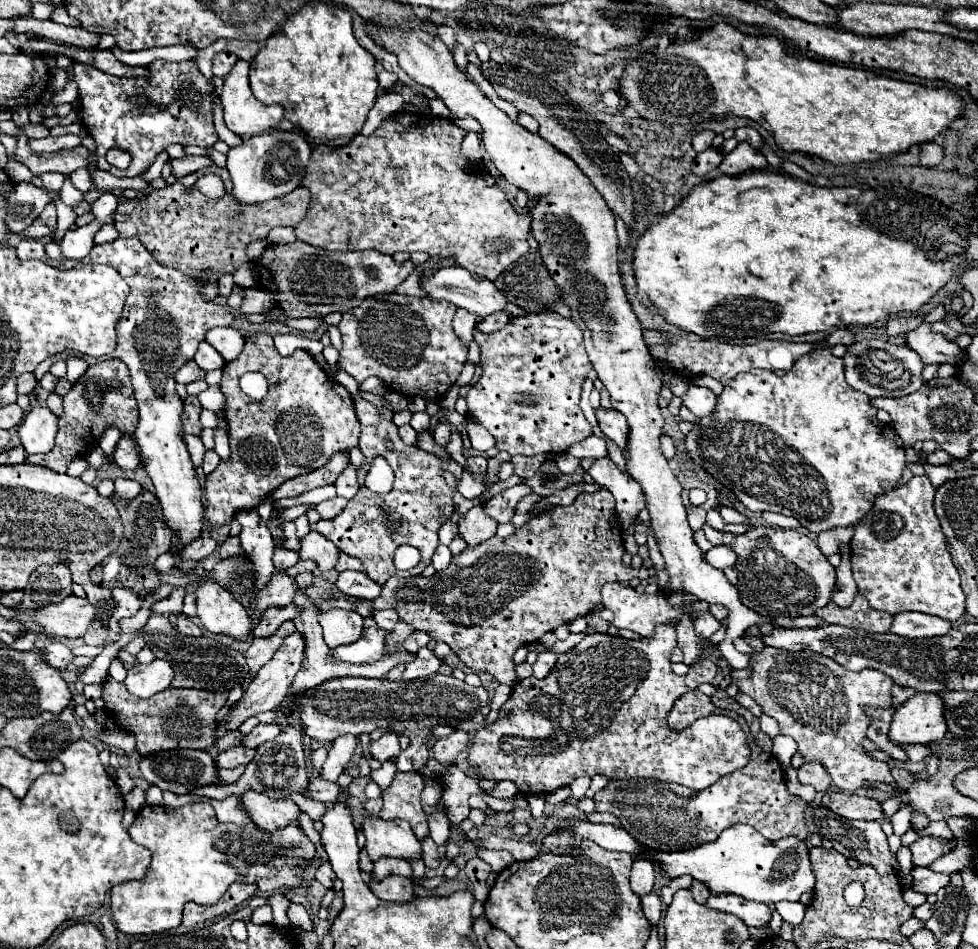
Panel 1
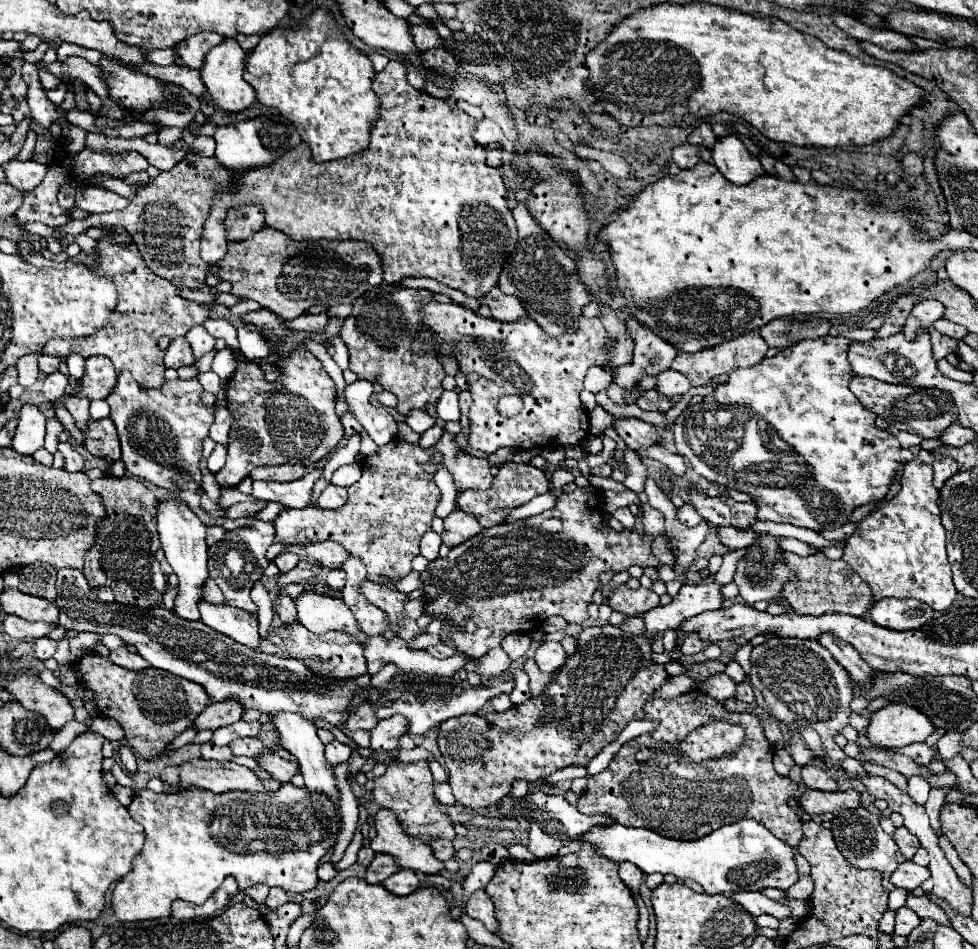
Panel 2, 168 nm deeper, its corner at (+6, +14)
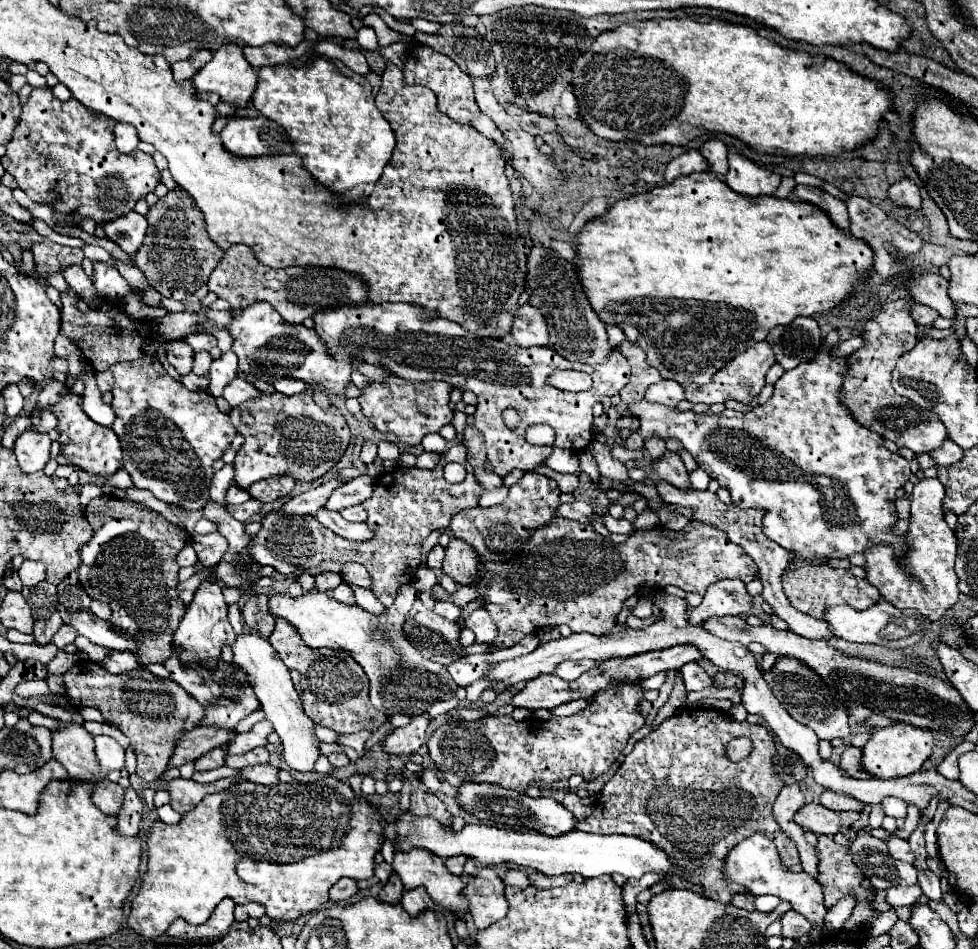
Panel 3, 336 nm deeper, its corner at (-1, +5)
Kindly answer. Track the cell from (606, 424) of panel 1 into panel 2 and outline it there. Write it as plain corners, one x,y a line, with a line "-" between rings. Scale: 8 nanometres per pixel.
615,417
613,429
631,449
649,447
649,445
661,441
657,429
637,417

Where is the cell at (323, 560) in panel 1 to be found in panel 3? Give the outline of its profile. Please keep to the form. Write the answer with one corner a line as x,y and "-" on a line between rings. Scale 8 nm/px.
348,562
348,564
344,564
342,572
344,572
344,576
346,576
348,582
352,582
352,584
356,584
360,588
370,588
372,586
372,578
370,578
370,574
366,572
364,566

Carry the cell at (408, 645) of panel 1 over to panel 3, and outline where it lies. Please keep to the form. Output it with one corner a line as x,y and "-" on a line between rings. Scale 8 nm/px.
276,620
276,630
270,634
268,642
272,642
274,650
278,650
282,662
290,670
300,672
302,708
304,714
308,714
308,718
314,724
326,726
334,732
346,732
346,734
360,732
360,730
376,732
372,728
372,720
376,720
378,728
384,726
388,716
380,716
380,712
370,704
368,678
366,674
362,674
362,668
354,662
350,654
344,654
344,650
330,650
330,648
324,650
304,648
304,642
300,642
296,630
292,630
288,622
280,622
280,620

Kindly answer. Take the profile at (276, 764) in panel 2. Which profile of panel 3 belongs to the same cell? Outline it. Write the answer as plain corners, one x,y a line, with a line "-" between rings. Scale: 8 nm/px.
256,764
256,766
250,766
246,770
240,772
242,780
250,780
250,782
256,782
256,784
276,784
278,778
276,778
276,768
270,766
270,764

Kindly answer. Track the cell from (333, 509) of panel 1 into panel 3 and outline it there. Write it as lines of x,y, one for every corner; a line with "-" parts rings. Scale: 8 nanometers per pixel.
362,506
346,508
346,510
342,510
340,514
342,514
342,518
346,518
346,520
350,520
350,522
366,522
366,518
368,518
368,514
366,514
366,510
364,510

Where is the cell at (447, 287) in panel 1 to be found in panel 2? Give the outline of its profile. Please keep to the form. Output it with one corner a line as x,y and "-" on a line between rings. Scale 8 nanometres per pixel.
491,287
491,291
485,297
479,297
481,305
487,305
495,319
499,321
515,321
517,317
527,315
523,305
513,295
505,295
499,291
499,287

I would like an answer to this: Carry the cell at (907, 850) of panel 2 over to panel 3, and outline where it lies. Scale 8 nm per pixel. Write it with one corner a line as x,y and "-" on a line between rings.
892,834
886,844
888,844
888,854
892,854
892,858
902,860
902,862
910,862
910,864
914,862
914,854
912,854
910,844
906,840

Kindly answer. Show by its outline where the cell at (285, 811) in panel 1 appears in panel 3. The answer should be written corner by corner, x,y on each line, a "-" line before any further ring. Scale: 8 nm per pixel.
176,778
176,780
170,780
166,784
166,790
170,794
170,806
180,812
180,814
186,814
190,812
196,802
200,802
204,796
208,794
214,794
214,792
222,792
226,790
230,784
234,784
236,780
234,778
222,778
222,780
216,780
216,782
210,782
210,784
198,784
194,780
184,780
184,778

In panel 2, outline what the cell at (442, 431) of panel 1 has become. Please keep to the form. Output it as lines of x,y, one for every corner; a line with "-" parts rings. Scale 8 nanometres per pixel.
433,425
429,431
425,431
423,435
421,435
421,445
423,447
431,447
431,445
435,445
437,441
439,441
439,437
443,435
443,427
439,427
439,425

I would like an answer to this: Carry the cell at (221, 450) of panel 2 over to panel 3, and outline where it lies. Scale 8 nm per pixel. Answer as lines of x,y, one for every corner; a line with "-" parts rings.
232,484
232,488
226,492
226,504
228,504
228,506
242,504
242,502
246,502
246,500
248,500
248,492
242,490
242,488
236,486
236,484

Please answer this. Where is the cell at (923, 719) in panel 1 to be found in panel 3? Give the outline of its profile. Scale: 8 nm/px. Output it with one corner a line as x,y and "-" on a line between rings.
896,722
886,728
878,728
866,746
862,748
862,770
872,774
874,778
890,780
914,774
922,768
934,748
934,734
930,730
922,730
918,726
908,726
906,722

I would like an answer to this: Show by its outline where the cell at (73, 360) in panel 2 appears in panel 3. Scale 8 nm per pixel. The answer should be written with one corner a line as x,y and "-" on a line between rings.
88,372
82,376
82,380
86,382
86,390
84,390
84,402
82,402
82,408
84,412
100,426
112,426
114,422
114,410
110,404
104,404
102,402
102,394
96,386
96,378
94,378
94,372

